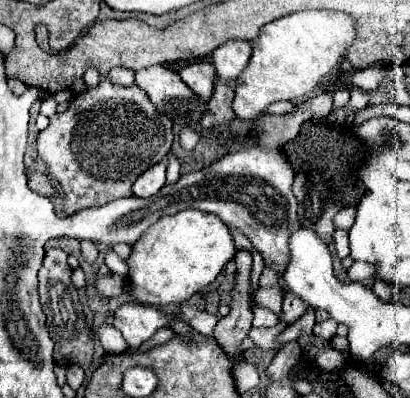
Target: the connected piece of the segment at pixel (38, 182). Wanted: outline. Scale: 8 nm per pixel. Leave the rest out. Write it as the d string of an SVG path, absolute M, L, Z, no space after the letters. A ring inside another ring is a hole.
M27 168L27 178L29 178L29 188L33 188L37 194L43 194L43 196L47 196L47 198L53 198L53 196L55 196L55 188L53 188L53 184L49 182L47 174L35 172L35 170L29 170L29 168Z

